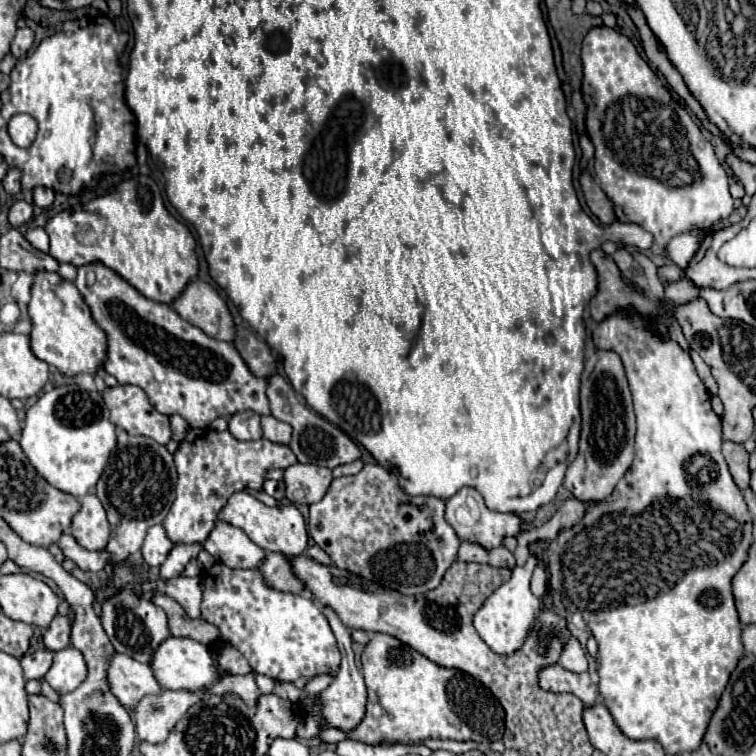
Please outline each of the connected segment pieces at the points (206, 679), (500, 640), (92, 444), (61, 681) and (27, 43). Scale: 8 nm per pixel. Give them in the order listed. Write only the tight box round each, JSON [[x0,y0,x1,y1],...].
[[150,637,222,691],[474,557,544,655],[20,383,116,497],[44,647,86,695],[10,27,34,59]]

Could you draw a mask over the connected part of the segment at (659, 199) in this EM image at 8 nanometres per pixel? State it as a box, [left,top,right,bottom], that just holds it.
[582,27,734,255]

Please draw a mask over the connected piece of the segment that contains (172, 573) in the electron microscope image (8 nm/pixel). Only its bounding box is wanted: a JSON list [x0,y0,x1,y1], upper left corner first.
[160,543,202,581]

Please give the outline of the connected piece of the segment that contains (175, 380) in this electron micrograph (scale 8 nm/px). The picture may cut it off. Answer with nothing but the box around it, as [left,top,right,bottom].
[74,261,270,427]

